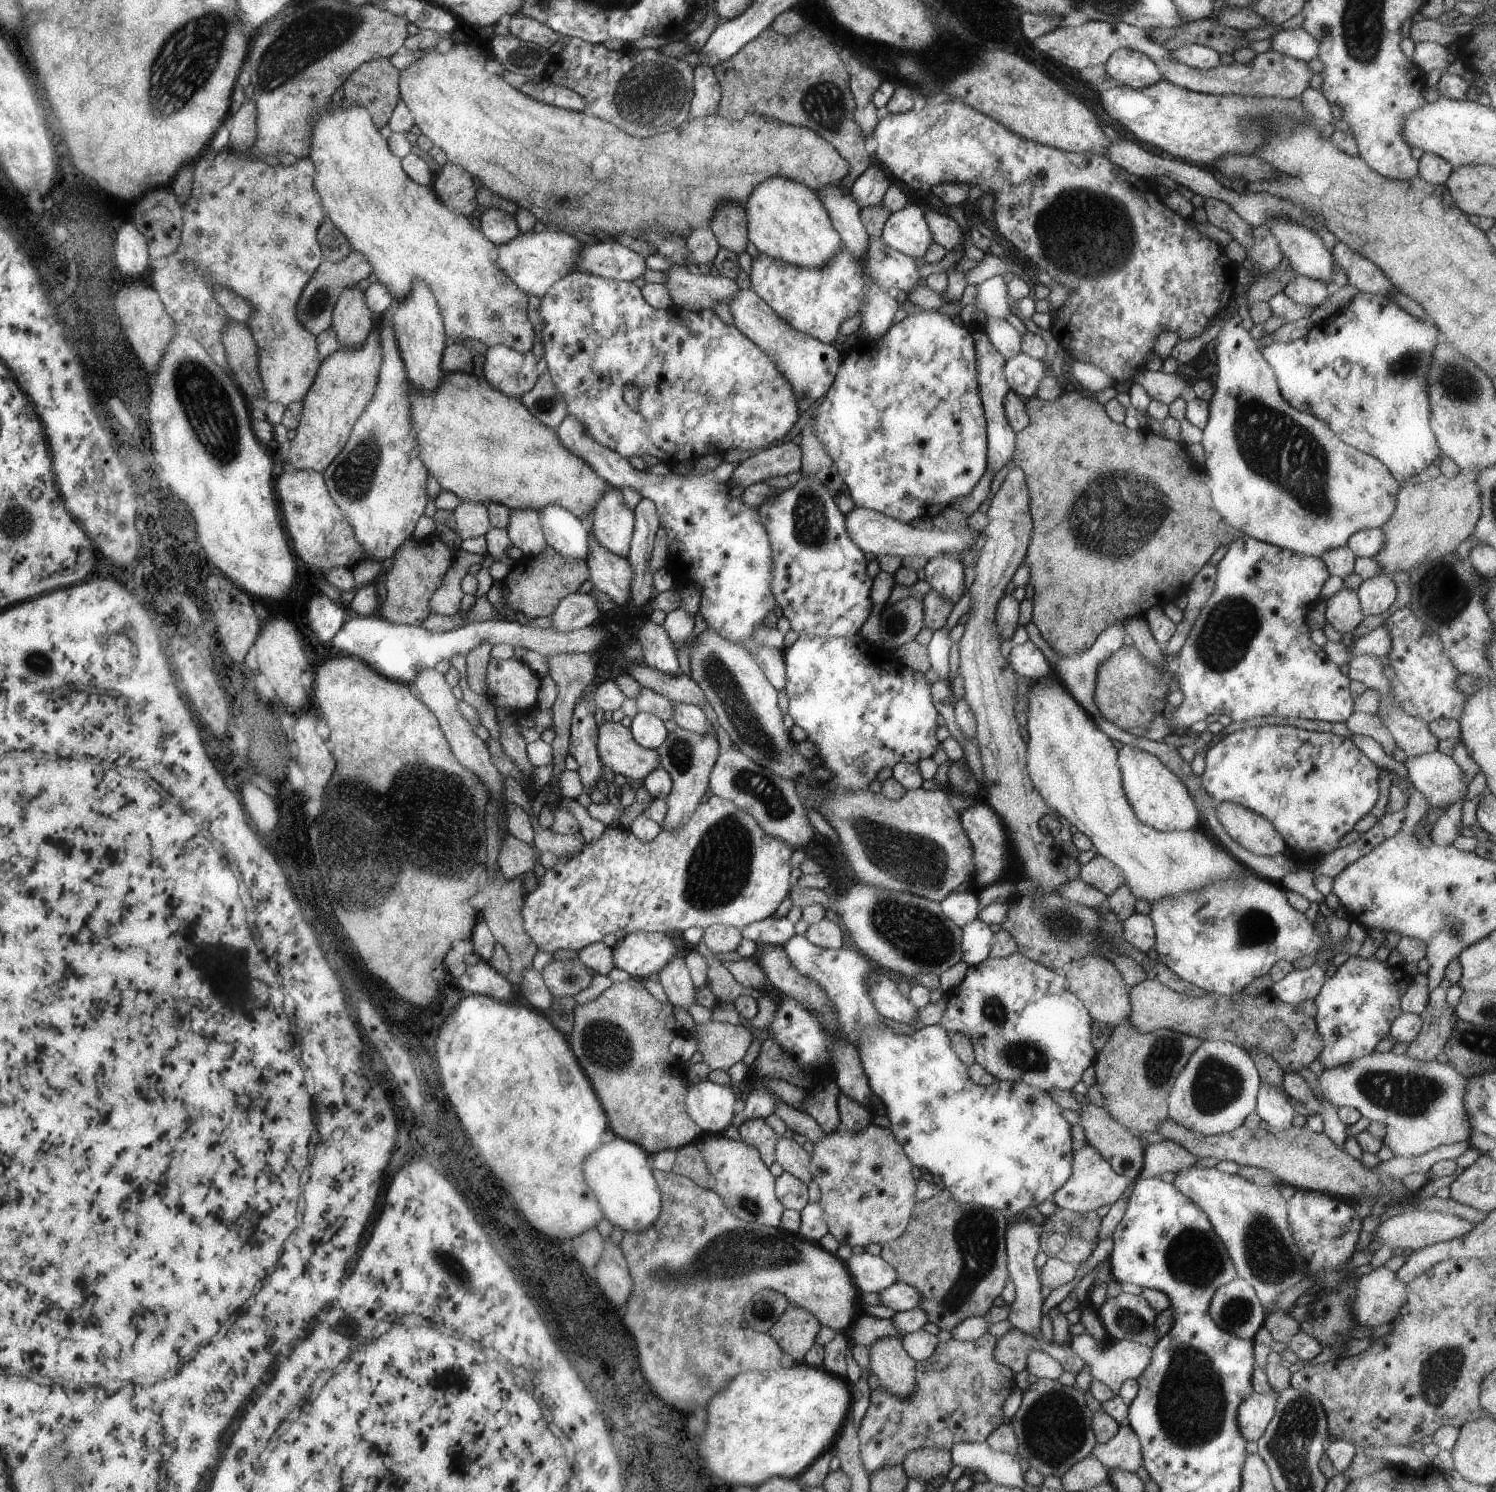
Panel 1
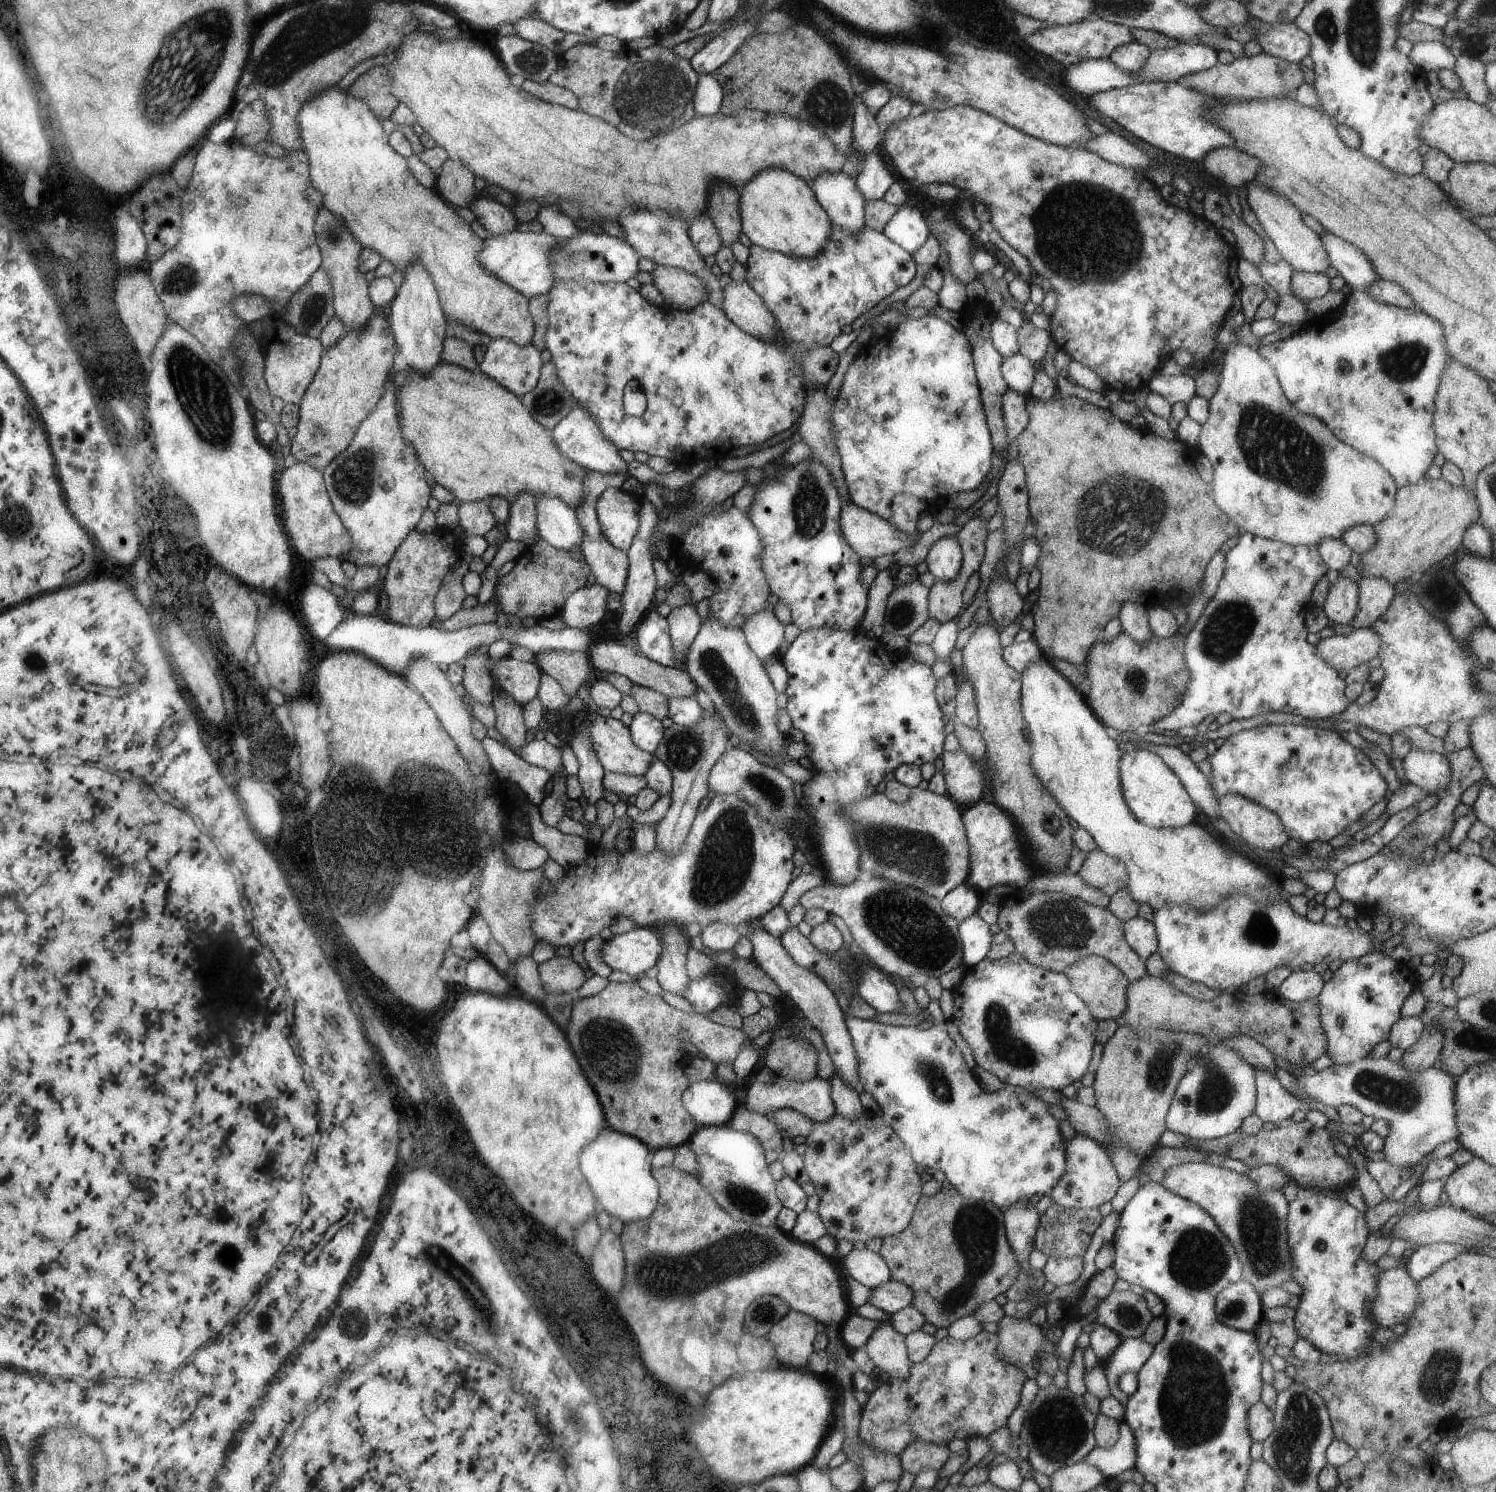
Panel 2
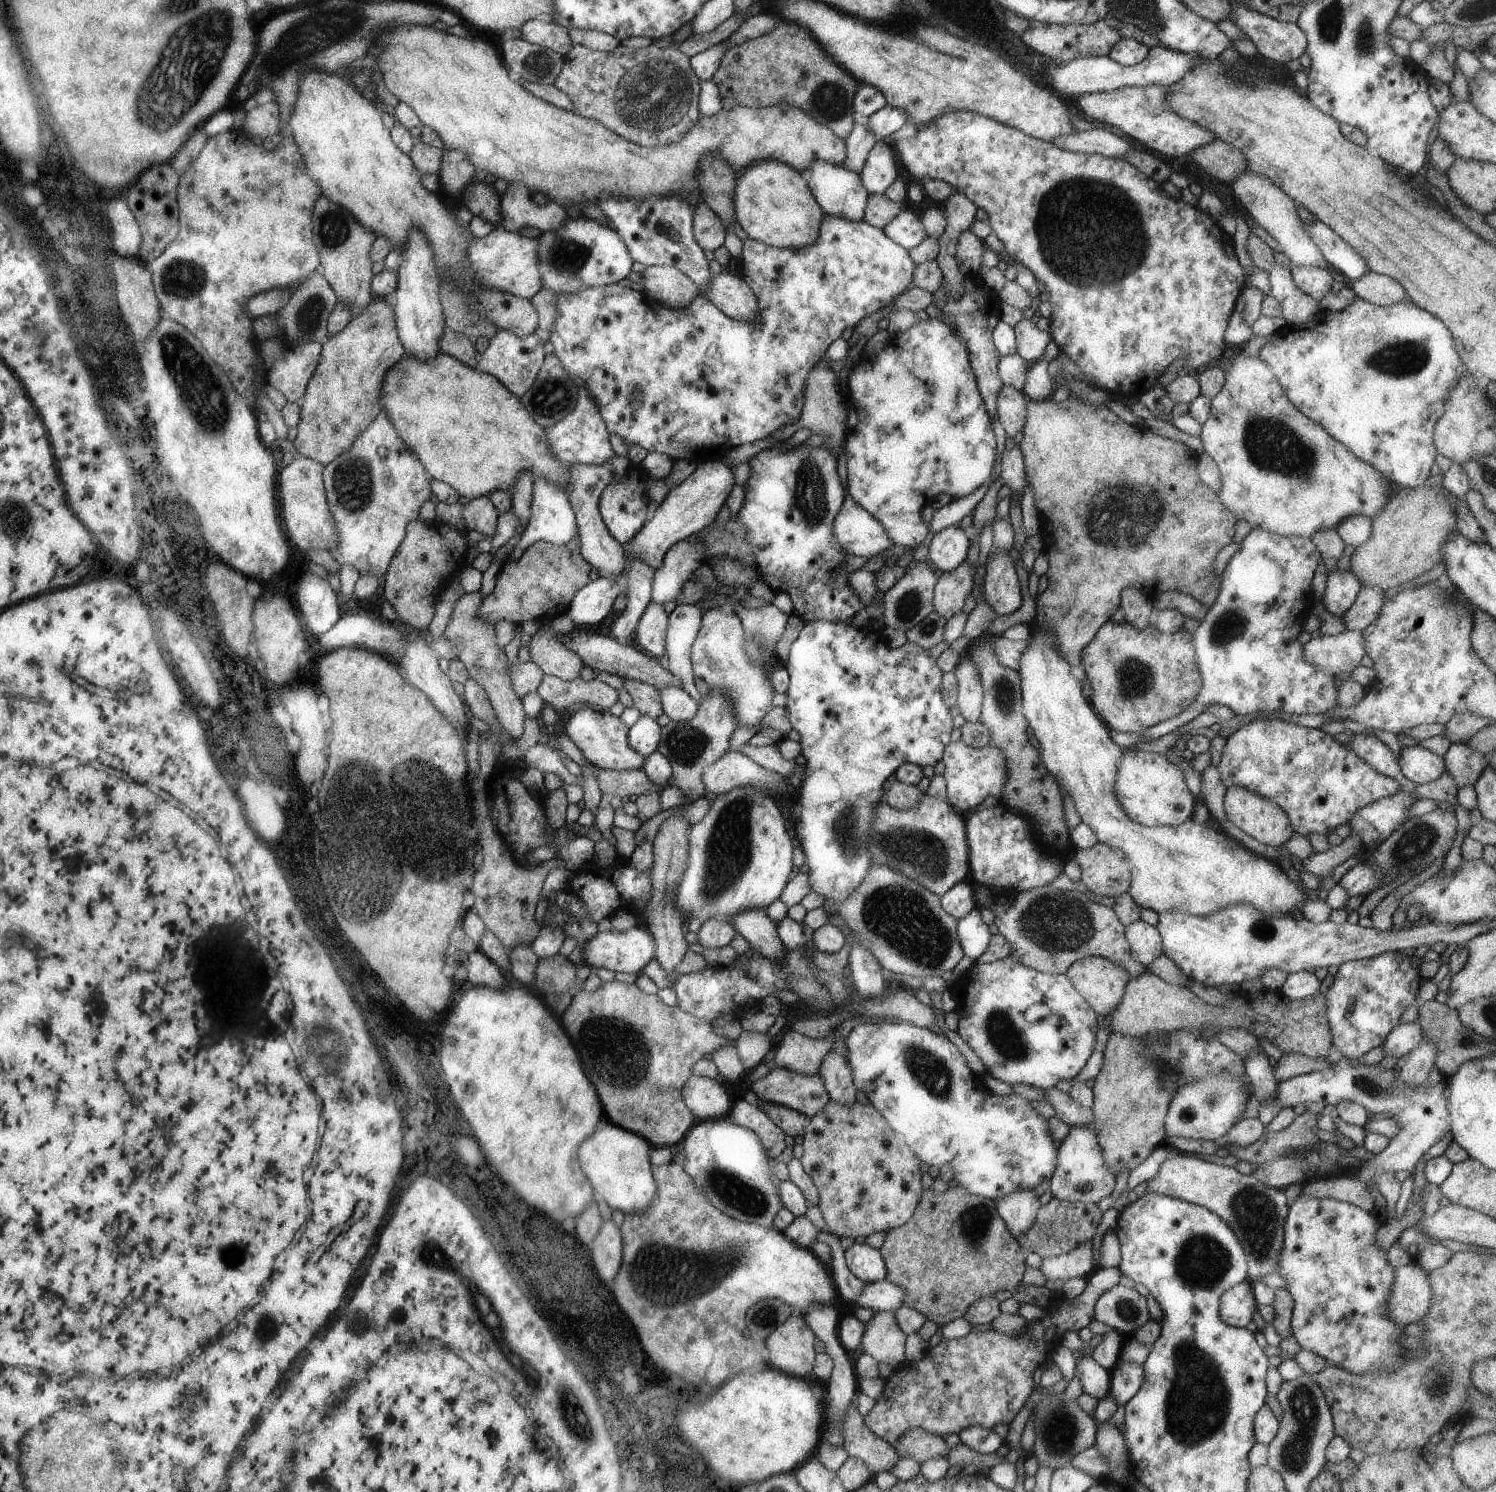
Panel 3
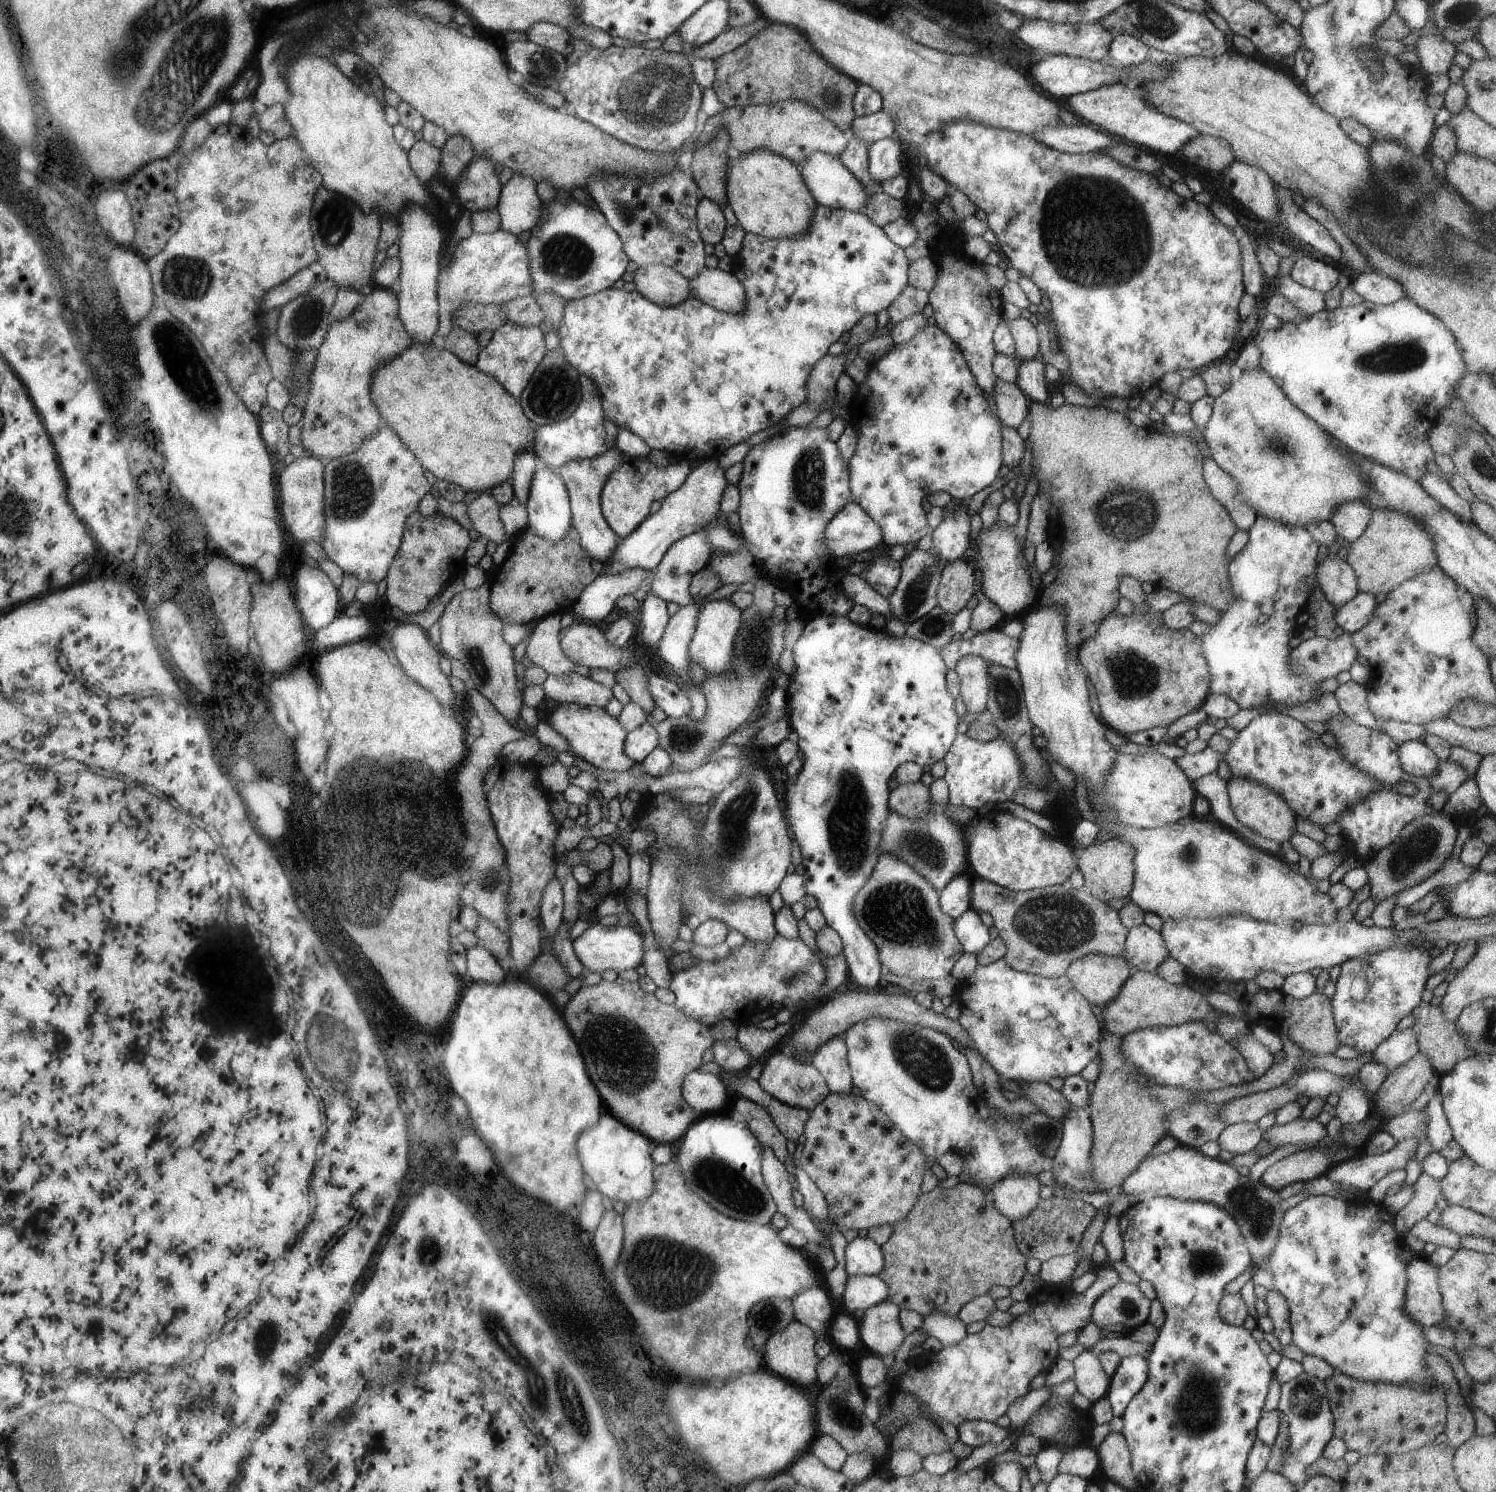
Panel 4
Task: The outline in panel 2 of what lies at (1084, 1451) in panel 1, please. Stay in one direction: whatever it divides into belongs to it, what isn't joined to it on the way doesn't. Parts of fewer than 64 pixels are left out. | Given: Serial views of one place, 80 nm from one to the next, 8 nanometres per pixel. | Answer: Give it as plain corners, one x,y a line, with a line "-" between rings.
1054,1382
1039,1390
1027,1410
1020,1434
1020,1443
1026,1443
1030,1448
1028,1460
1034,1470
1050,1476
1057,1470
1082,1461
1096,1446
1095,1420
1096,1416
1084,1405
1083,1395
1058,1388

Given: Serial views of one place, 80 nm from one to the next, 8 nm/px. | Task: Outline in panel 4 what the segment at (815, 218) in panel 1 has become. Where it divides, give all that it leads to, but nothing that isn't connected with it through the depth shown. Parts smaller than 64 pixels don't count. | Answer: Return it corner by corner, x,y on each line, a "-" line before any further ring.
756,149
747,153
731,152
728,158
730,160
727,162
726,205
732,208
737,218
737,224
746,233
777,239
801,233
811,225
811,218
814,217
818,203
810,188
806,185
806,180
799,170
798,164
770,149

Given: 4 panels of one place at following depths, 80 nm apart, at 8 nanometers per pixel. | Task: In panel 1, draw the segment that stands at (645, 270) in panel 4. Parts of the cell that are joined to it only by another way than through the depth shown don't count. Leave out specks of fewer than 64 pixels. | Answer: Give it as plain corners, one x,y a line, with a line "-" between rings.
672,265
663,285
669,290
673,306
689,311
712,309
719,302
728,303
738,296
735,279
722,275
704,275
686,265

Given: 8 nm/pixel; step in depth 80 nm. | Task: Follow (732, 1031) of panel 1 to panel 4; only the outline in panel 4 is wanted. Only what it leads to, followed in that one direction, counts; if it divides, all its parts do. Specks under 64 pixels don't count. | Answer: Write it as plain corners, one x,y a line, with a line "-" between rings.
602,979
598,984
583,985
563,1007
568,1026
576,1030
580,1046
584,1046
584,1058
588,1058
588,1070
608,1102
608,1112
656,1145
672,1144
680,1140
691,1124
702,1114
695,1111
683,1097
683,1081
687,1074
702,1064
702,1054
714,1042
711,1028
690,1018
674,1004
662,1003
654,993
640,989
640,985
626,979
613,982

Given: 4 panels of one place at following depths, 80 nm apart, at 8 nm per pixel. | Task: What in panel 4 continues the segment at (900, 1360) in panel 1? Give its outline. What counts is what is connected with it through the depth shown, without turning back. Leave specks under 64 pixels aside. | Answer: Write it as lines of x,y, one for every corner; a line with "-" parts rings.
890,1299
880,1304
870,1305
859,1323
861,1342
868,1352
880,1355
882,1358
894,1350
898,1350
904,1342
906,1334
900,1324
901,1308

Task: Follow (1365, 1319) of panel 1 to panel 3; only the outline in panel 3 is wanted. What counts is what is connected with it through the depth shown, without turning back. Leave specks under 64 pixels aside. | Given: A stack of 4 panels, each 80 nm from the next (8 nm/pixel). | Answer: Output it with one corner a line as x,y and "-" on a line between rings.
1418,1263
1397,1268
1387,1302
1389,1317
1403,1326
1421,1324
1431,1309
1432,1295
1429,1274

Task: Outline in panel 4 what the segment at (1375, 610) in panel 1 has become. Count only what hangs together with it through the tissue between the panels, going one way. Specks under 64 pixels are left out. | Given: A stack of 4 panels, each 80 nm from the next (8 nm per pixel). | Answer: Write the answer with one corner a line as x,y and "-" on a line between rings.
1359,592
1351,601
1336,608
1334,620
1345,633
1355,633
1360,630
1374,614
1377,603
1375,596

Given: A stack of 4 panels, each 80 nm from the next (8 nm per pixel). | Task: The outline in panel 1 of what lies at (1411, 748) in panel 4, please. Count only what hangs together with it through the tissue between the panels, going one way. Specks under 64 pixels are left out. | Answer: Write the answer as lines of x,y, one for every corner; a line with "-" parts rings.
1436,750
1420,756
1408,757
1404,766
1408,770
1407,776
1410,786
1420,791
1430,801
1431,808
1444,805
1448,808
1448,806
1460,799
1465,801
1468,784
1464,782
1462,769
1454,762
1451,755

